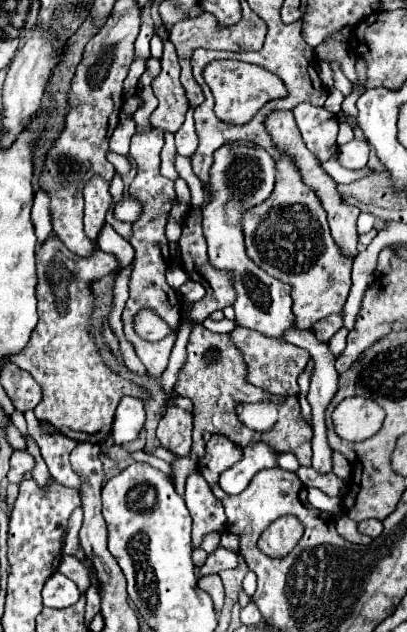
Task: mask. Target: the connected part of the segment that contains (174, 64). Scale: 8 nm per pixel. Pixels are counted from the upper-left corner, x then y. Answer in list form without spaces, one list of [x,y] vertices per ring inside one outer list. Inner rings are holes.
[[[163,39],[163,57],[161,57],[161,73],[153,79],[153,93],[159,104],[151,114],[151,125],[163,132],[175,134],[189,109],[189,101],[179,83],[179,61],[175,47],[169,39]]]

